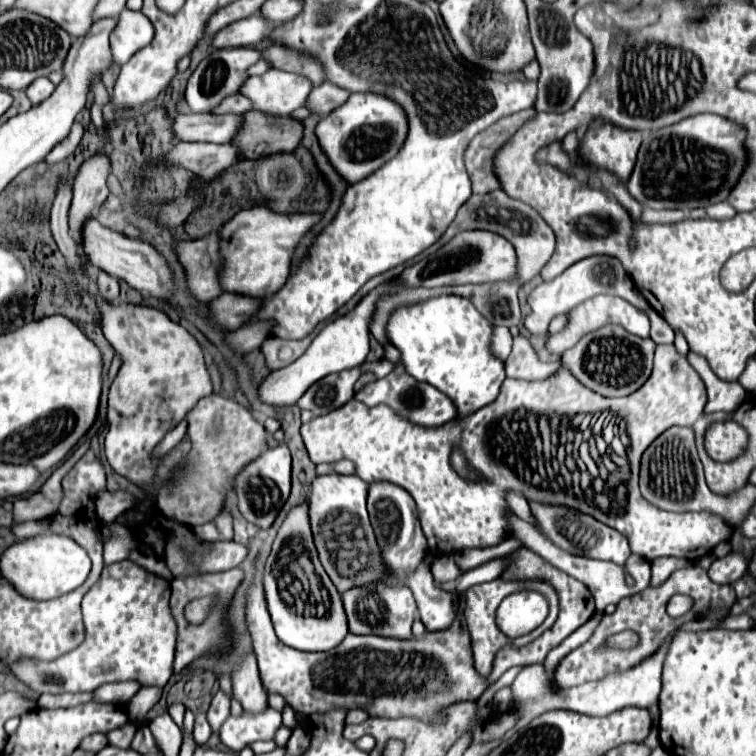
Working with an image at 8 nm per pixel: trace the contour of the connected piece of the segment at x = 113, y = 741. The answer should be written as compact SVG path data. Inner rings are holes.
M128 722L126 726L108 732L106 738L108 738L108 744L110 744L110 746L116 746L116 748L130 748L130 742L132 742L132 738L134 738L134 732L136 732L136 724Z

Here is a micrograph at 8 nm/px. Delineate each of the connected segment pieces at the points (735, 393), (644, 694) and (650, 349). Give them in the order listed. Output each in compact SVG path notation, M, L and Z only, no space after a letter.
M689 351L687 360L691 366L704 380L705 387L708 388L708 404L706 404L706 412L730 412L734 408L738 408L744 398L746 398L746 390L742 388L740 382L726 382L720 380L714 372L712 372L706 359L698 354Z
M670 638L658 650L658 654L650 656L646 662L642 662L640 666L636 666L632 670L610 674L598 682L588 682L588 684L570 688L570 690L552 690L550 680L548 680L542 664L526 666L512 684L514 702L522 706L522 718L516 726L516 730L526 726L528 722L532 722L536 716L550 712L550 710L572 710L572 712L586 714L586 716L606 716L606 714L612 714L612 712L628 708L628 706L650 708L652 704L656 704L658 694L660 694L660 674L662 674L662 662L664 662L668 644L670 644Z
M604 326L584 334L576 346L562 354L562 364L590 390L602 396L628 396L636 392L652 374L656 344L650 338L638 338L622 326Z

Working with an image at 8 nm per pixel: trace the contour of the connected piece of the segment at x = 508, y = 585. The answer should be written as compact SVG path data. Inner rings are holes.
M496 580L496 582L488 582L488 584L476 584L476 586L472 586L470 590L466 590L464 596L466 596L466 610L464 610L464 614L466 614L468 630L470 630L470 636L472 636L474 666L476 666L476 670L478 670L478 674L482 674L482 676L488 676L488 674L492 672L494 656L496 656L496 652L498 652L500 648L504 648L506 644L522 646L522 644L532 642L532 640L538 638L544 630L548 630L548 628L554 624L556 616L558 616L558 596L556 596L554 588L548 586L546 582L538 582L538 580L534 580L534 582L504 582L504 580ZM518 590L534 590L534 592L540 592L540 594L548 600L548 616L546 616L546 620L540 624L538 630L534 630L534 632L530 632L530 634L526 634L526 636L520 636L520 638L514 638L514 640L512 640L512 638L508 638L506 634L502 634L500 628L496 626L496 622L494 622L494 612L496 612L496 608L498 608L498 604L502 602L502 598L506 598L508 594L518 592Z

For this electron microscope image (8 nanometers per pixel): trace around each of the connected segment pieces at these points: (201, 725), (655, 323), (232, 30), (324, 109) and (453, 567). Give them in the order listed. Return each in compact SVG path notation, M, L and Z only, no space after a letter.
M198 714L196 724L194 724L194 740L196 740L196 744L200 744L200 746L206 744L210 734L212 734L212 730L210 730L210 724L206 722L206 716Z
M648 310L648 316L650 316L650 322L652 322L652 330L650 330L650 338L656 342L656 344L670 344L674 342L674 332L672 328L666 324L666 320L656 314L654 310Z
M258 14L250 16L246 20L238 20L232 22L230 26L226 26L226 30L220 30L214 38L212 38L212 46L214 48L236 48L236 46L252 46L262 42L264 38L268 38L270 28L274 28L272 24L268 24L266 20L262 20Z
M324 82L322 86L316 86L310 90L308 98L306 98L306 108L312 114L318 116L328 116L332 110L336 110L338 106L342 106L346 102L346 98L350 96L350 92Z
M442 554L442 556L436 556L436 560L432 562L432 576L436 582L450 582L450 580L456 580L458 576L462 576L464 572L460 570L460 566L454 562L454 556L452 554Z

